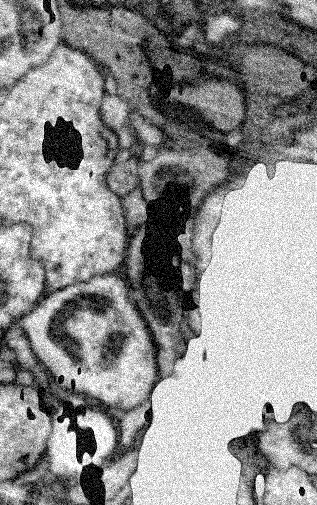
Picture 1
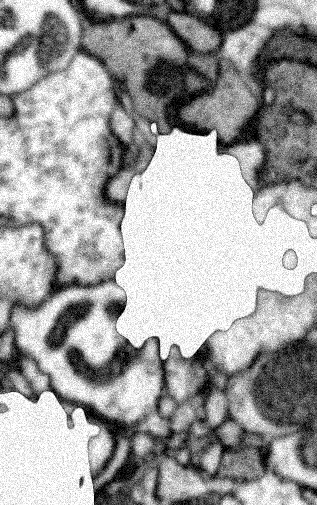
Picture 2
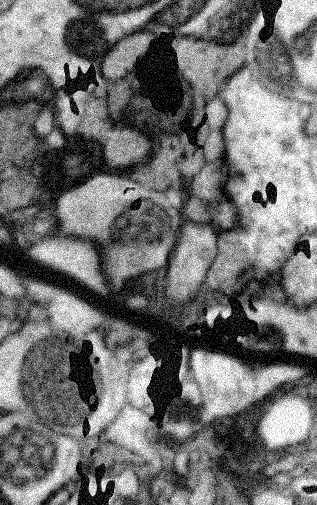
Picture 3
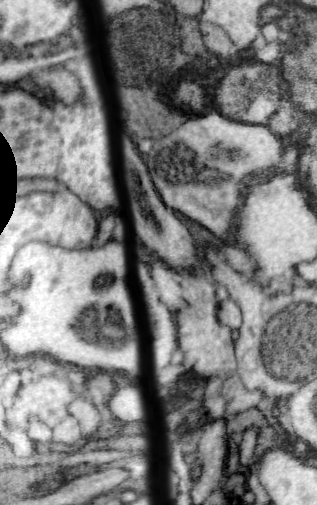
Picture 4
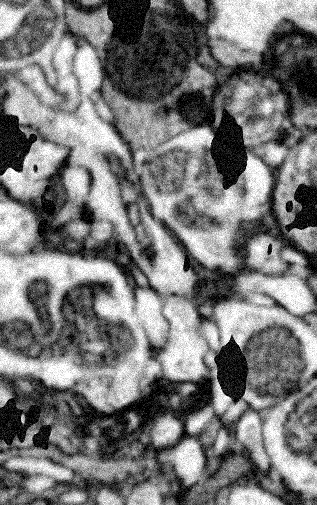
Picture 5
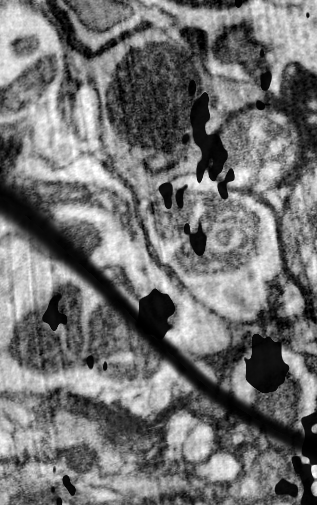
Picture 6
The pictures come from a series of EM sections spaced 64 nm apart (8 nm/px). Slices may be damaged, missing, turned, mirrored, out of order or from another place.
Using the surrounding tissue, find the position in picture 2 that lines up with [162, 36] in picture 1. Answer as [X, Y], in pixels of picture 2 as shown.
[180, 46]

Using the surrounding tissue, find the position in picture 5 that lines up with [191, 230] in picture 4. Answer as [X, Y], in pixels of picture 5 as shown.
[176, 243]

